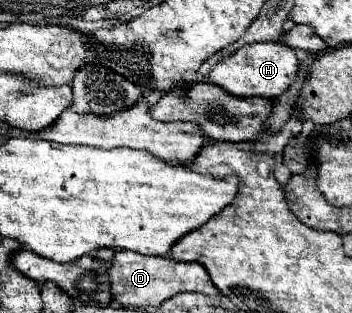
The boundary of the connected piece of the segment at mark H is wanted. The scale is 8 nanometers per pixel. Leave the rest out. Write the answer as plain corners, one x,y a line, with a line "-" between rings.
257,43
241,47
235,55
217,63
217,67
211,71
209,81
237,97
279,97
295,83
299,65
301,61
291,47
283,43

